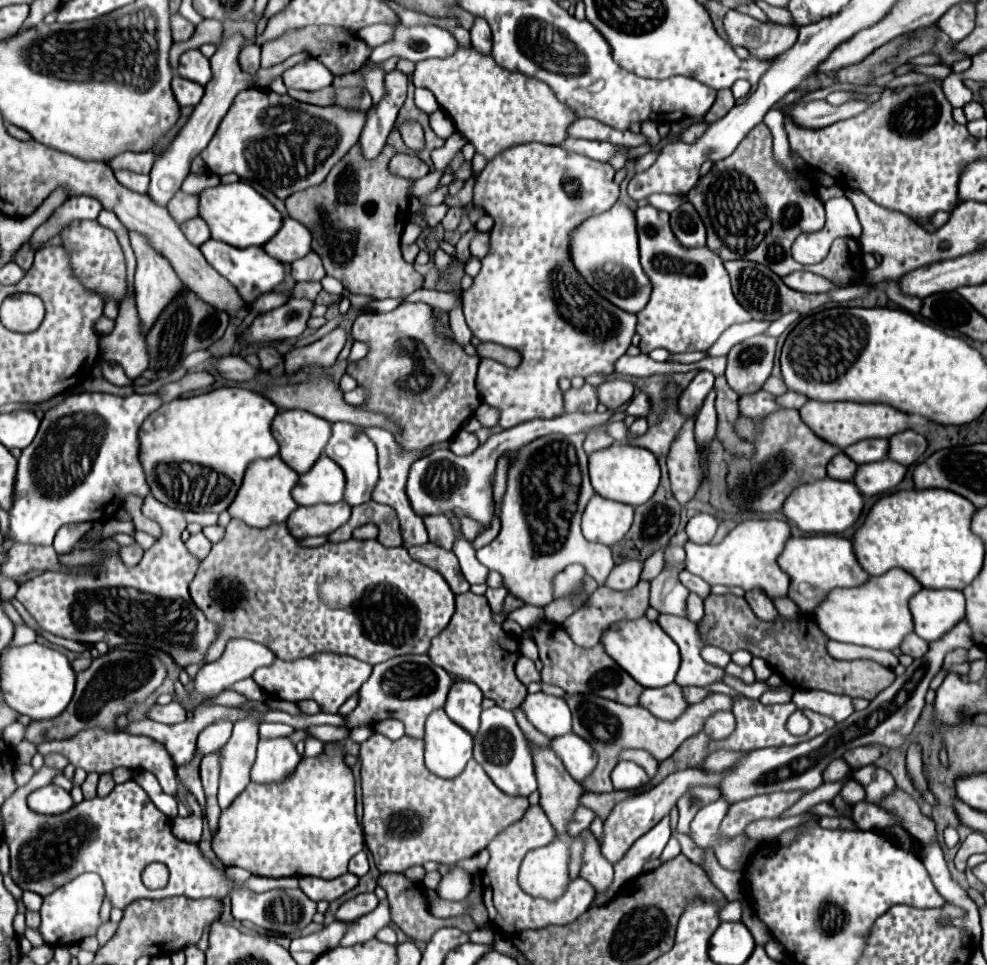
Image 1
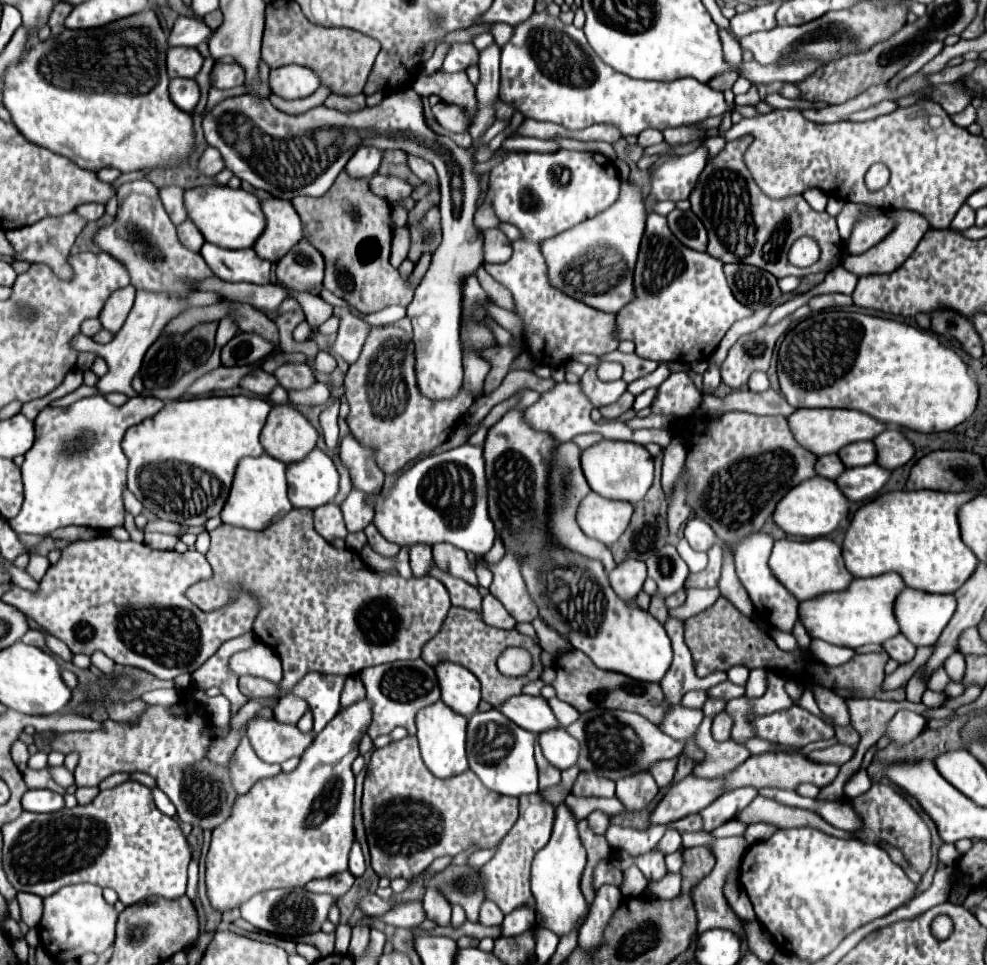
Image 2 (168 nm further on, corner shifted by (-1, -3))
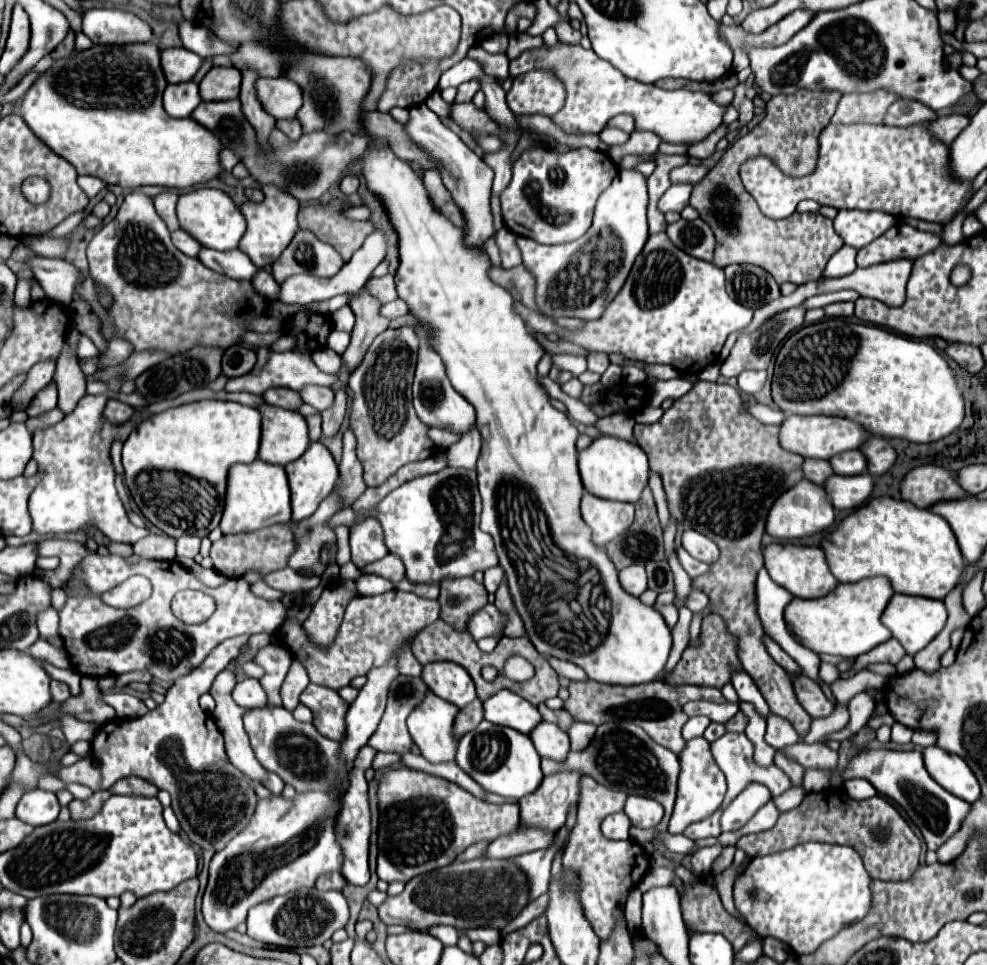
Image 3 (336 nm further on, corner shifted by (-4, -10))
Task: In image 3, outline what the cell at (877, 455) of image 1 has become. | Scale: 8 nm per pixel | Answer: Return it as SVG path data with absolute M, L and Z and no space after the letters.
M846 451L830 459L832 469L836 475L860 475L866 471L868 461L864 459L864 453L860 451Z

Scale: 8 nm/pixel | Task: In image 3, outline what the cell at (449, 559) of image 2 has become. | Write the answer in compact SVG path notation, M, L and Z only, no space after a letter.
M474 577L444 579L440 583L440 619L452 623L456 629L466 629L466 621L472 611L478 611L488 603L488 593Z

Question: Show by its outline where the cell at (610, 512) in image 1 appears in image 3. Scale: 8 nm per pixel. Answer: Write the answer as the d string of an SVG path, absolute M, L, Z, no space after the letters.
M586 493L582 497L582 519L592 531L592 543L596 547L604 547L632 525L634 505Z

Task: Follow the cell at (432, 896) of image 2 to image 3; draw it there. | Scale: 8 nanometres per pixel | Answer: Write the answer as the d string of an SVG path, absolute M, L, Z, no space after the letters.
M434 925L428 929L436 939L440 939L444 945L456 945L458 941L458 929L452 925Z

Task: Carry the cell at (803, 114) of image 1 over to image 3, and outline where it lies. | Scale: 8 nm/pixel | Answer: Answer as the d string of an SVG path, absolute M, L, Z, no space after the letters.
M900 99L896 103L890 105L886 117L884 117L884 125L898 125L898 127L906 127L912 123L922 123L922 121L934 121L936 113L932 109L928 109L926 105L922 105L920 101L912 101L912 99Z

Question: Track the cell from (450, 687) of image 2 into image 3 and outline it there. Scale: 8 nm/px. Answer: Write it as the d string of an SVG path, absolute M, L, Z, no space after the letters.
M438 661L430 663L422 671L424 683L428 683L430 691L444 701L456 705L456 707L466 707L476 699L476 689L472 683L472 677L468 671L456 663L448 661Z

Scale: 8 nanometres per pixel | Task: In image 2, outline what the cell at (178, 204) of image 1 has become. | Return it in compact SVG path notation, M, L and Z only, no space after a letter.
M165 186L159 190L159 196L163 200L165 212L169 214L171 222L177 226L187 218L187 210L183 206L183 188L179 186Z

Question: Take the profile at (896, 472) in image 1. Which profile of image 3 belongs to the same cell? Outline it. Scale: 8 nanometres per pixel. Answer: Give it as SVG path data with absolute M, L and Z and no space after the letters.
M868 473L854 477L832 475L832 479L824 483L824 489L828 491L828 497L832 499L832 505L836 505L836 509L858 509L872 495L874 479Z

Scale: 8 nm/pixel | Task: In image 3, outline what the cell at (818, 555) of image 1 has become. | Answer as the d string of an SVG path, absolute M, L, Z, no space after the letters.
M770 543L768 547L764 547L764 567L768 569L770 577L778 585L786 587L794 597L800 597L800 599L826 597L838 585L838 579L832 575L830 567L828 567L828 561L826 561L826 555L820 547Z

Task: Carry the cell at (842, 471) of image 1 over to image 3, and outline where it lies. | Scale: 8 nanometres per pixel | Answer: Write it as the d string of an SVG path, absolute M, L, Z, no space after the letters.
M806 459L804 461L804 477L816 485L822 485L828 477L832 477L832 465L830 461L822 461L822 459Z

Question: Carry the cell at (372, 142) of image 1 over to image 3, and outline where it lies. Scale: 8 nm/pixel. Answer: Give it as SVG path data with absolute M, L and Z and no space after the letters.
M346 175L346 177L340 181L340 189L342 189L344 195L352 195L358 187L360 187L358 175Z

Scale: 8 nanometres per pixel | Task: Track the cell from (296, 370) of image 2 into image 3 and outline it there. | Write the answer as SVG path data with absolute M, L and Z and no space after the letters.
M306 385L304 389L300 389L300 397L304 403L312 405L318 411L324 411L332 405L334 399L334 391L330 387L320 387L320 385Z

